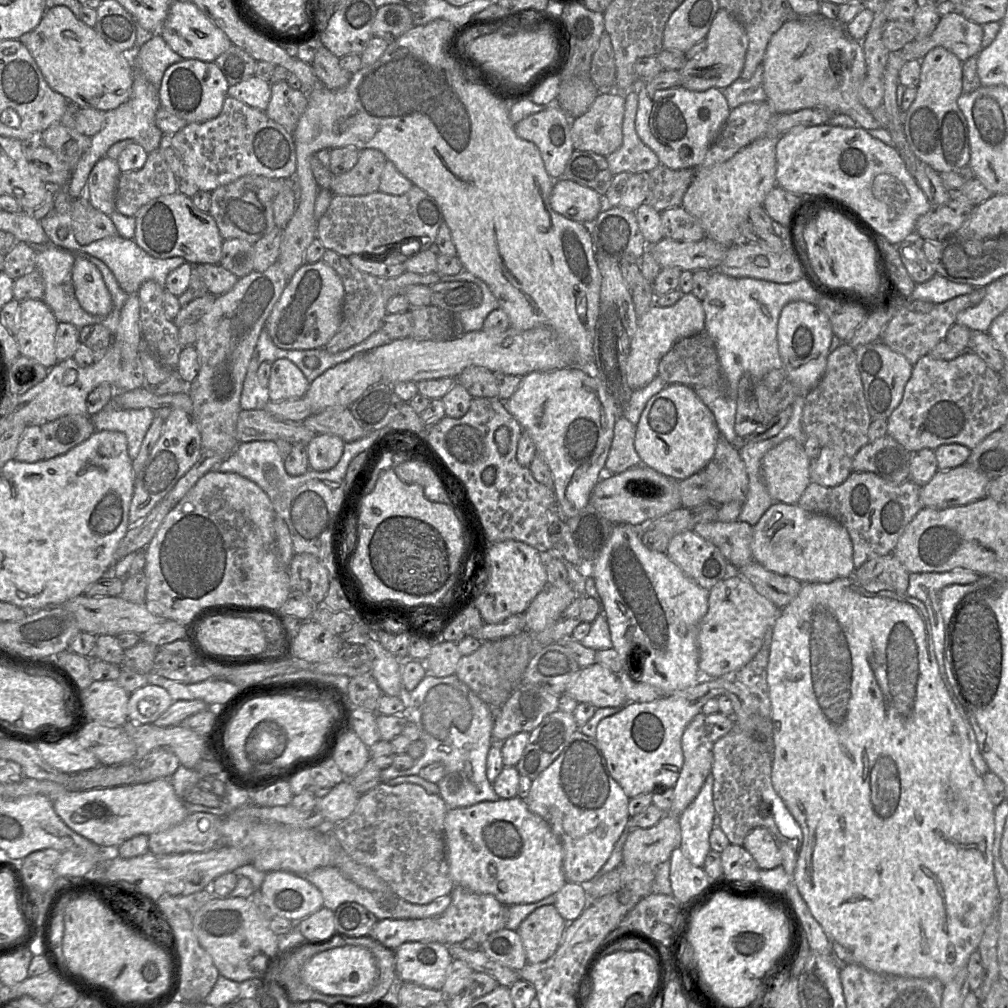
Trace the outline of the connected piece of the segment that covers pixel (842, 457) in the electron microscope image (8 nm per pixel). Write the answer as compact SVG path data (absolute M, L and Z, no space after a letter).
M823 446L820 454L810 461L811 482L824 487L840 485L853 472L852 460L839 447Z

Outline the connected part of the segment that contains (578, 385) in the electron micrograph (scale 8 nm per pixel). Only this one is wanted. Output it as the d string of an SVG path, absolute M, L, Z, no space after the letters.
M576 367L531 372L522 377L515 393L503 402L522 430L531 437L537 452L548 464L553 475L553 490L559 505L559 518L566 522L567 518L577 515L589 503L593 488L605 475L614 426L621 415L604 383L591 370Z

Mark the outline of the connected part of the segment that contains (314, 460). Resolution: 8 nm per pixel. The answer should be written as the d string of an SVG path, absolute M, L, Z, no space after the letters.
M316 434L307 444L307 457L310 470L324 472L339 462L345 442L335 435Z

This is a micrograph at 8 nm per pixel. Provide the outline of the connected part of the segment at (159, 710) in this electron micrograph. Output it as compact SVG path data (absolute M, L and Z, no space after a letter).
M147 684L130 695L128 719L140 724L153 724L173 702L166 689L158 685Z

